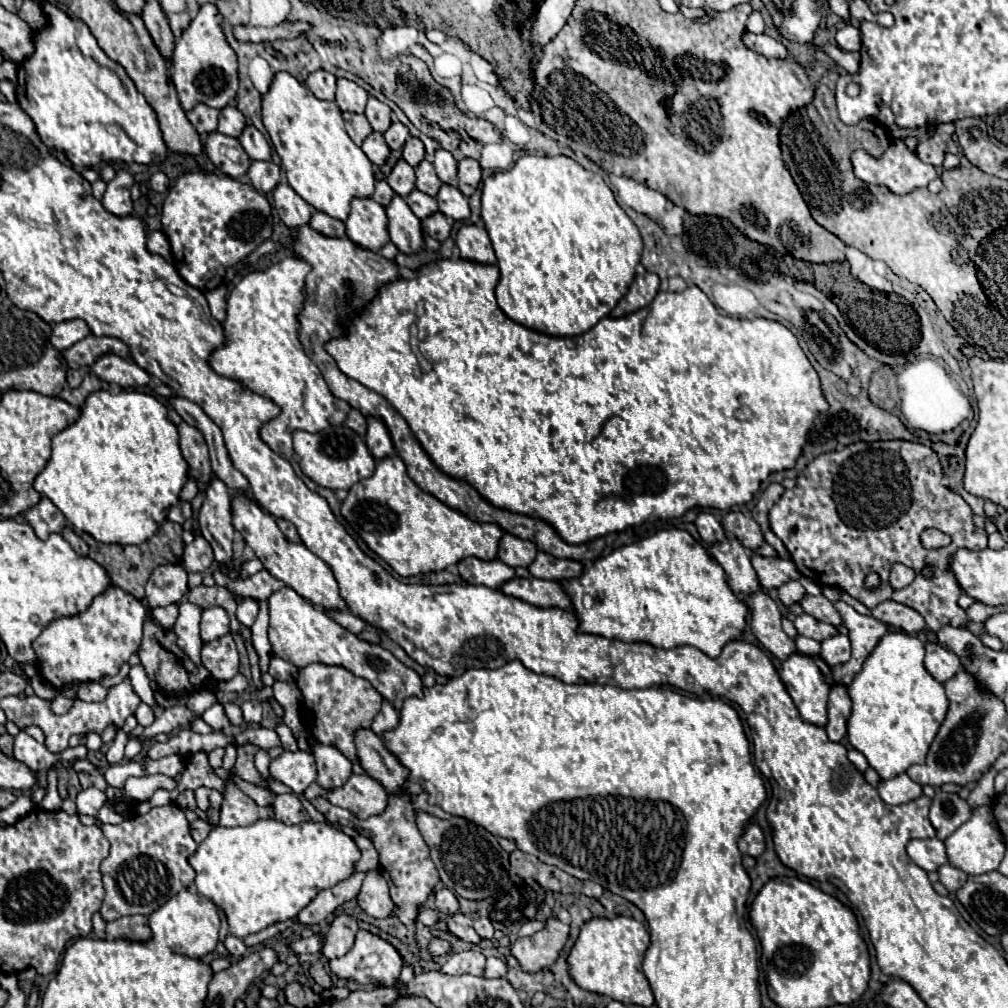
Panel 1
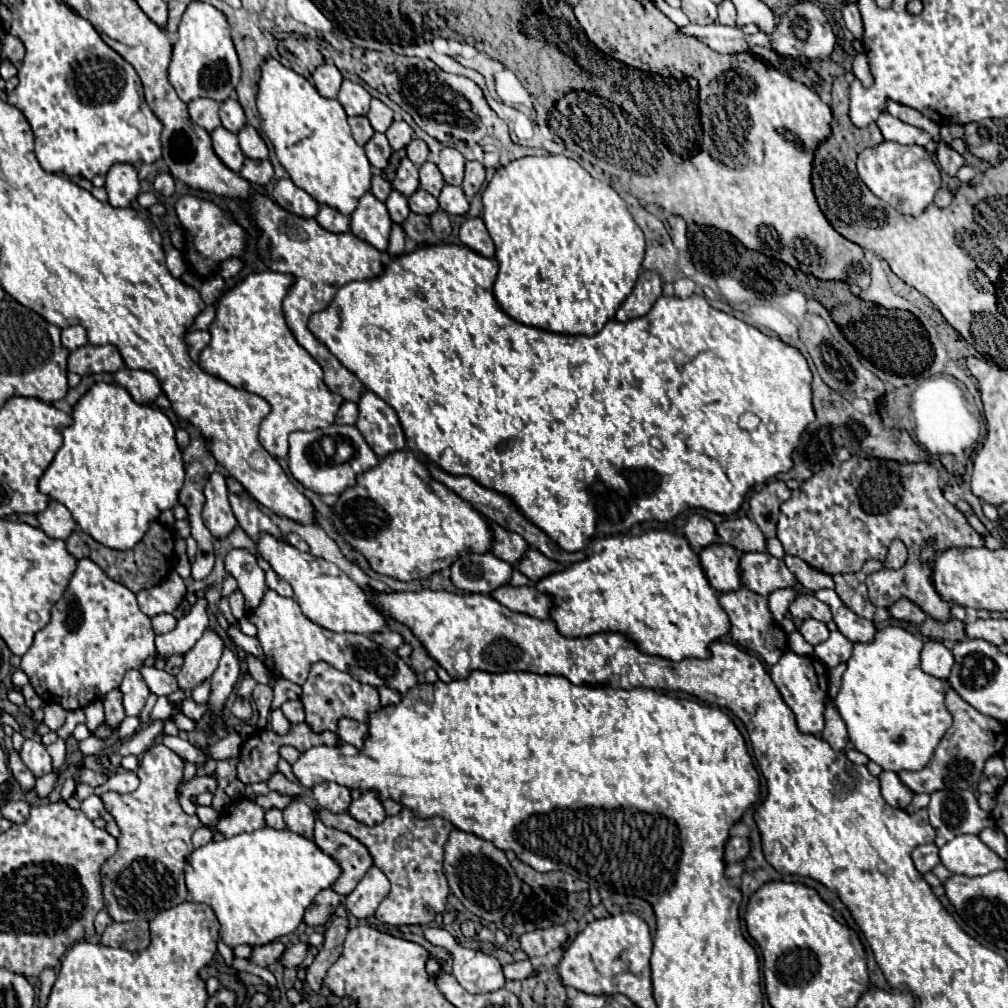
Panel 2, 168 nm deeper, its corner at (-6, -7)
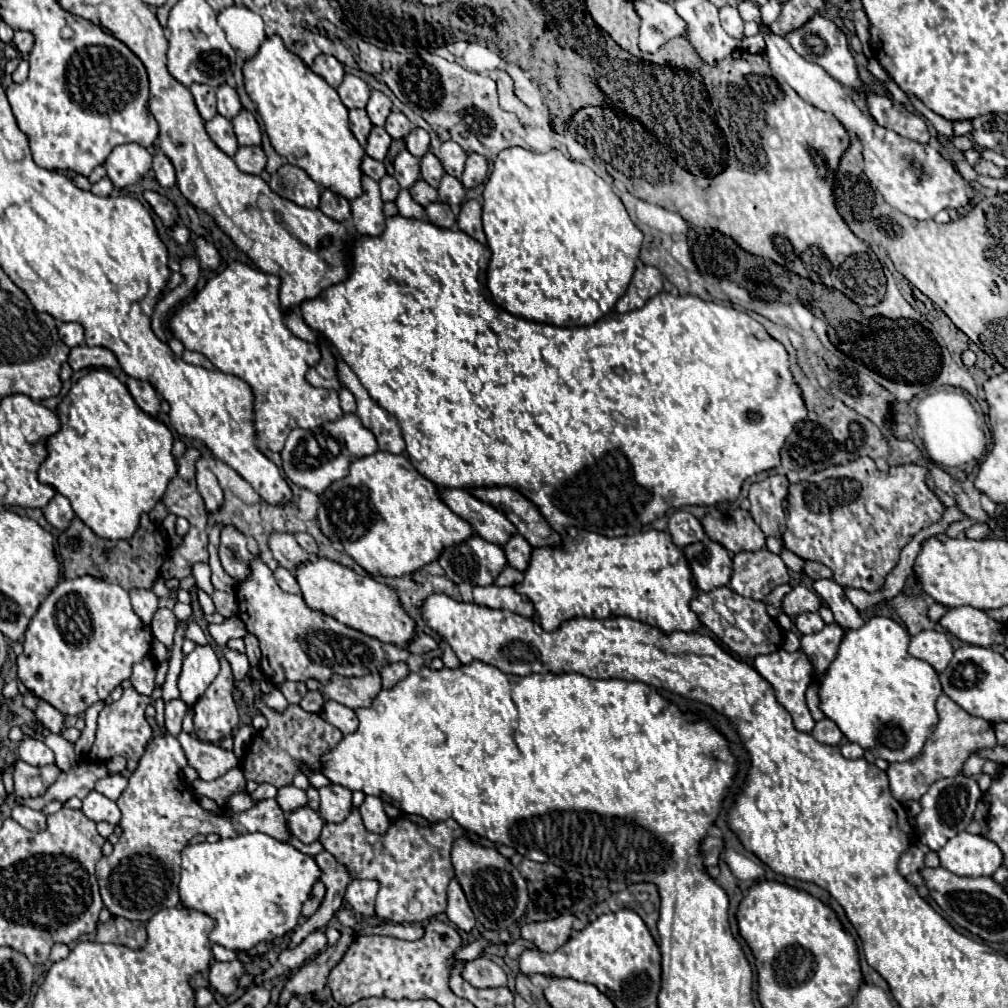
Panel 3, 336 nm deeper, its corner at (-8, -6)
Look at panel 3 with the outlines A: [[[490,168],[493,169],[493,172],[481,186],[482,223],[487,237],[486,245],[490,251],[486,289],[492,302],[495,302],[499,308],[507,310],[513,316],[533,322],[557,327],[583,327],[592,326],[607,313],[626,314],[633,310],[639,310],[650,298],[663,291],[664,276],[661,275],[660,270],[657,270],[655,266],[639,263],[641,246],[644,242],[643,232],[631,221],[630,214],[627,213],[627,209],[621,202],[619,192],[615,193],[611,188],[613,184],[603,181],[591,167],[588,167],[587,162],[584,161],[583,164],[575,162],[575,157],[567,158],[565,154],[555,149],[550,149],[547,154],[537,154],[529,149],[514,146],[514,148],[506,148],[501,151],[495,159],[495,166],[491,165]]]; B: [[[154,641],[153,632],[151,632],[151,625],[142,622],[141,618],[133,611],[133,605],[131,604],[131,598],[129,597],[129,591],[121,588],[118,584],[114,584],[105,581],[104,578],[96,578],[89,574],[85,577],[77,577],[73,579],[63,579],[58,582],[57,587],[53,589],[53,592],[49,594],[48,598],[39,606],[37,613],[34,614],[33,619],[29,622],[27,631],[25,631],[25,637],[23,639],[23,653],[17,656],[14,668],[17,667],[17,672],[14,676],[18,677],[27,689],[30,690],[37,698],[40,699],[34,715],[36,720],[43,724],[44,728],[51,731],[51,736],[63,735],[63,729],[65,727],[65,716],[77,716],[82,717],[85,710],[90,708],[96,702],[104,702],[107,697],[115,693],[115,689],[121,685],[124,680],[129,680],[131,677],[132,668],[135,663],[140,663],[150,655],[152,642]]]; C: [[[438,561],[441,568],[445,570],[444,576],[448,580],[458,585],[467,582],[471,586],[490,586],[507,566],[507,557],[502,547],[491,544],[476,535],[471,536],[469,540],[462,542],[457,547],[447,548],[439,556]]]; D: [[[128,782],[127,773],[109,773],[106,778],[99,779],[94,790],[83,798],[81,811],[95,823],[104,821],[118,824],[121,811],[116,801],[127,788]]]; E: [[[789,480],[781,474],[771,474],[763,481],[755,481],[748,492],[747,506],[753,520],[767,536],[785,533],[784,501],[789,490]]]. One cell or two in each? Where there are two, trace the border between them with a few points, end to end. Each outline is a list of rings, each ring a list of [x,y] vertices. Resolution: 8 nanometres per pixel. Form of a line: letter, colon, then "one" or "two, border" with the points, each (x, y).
A: two, border (639, 263), (635, 266), (624, 293), (616, 301), (613, 307), (614, 311)
B: two, border (40, 700), (48, 701), (64, 716)
C: one
D: two, border (94, 790), (105, 795), (115, 801)
E: one

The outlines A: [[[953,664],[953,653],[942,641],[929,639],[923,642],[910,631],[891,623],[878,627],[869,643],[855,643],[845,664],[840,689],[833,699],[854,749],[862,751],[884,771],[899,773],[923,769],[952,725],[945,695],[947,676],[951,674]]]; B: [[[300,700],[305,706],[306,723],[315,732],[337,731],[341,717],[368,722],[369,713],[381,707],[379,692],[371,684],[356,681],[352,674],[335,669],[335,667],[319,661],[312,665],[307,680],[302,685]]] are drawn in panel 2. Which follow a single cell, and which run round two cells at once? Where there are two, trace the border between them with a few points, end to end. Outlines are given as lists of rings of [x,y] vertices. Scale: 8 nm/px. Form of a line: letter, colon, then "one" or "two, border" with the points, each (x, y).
A: two, border (924, 642), (920, 649), (919, 666), (925, 672), (945, 680)
B: one

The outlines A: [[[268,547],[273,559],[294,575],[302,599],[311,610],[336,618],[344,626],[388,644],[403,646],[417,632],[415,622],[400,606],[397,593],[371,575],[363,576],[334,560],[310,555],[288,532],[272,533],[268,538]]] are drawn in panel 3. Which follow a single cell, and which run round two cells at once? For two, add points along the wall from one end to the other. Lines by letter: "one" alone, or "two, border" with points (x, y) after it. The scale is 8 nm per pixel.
A: two, border (314, 557), (300, 562), (292, 572)

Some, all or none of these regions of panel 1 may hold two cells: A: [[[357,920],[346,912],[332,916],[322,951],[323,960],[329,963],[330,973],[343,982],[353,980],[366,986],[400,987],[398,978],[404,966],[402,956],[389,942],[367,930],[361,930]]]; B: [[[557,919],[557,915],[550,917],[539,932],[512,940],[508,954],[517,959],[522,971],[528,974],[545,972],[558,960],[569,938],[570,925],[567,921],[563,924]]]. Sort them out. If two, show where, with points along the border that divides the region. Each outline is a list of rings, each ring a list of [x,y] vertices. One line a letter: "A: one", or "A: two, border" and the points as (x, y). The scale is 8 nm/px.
A: two, border (360, 929), (356, 933), (350, 948), (344, 954), (335, 956), (328, 961)
B: one

